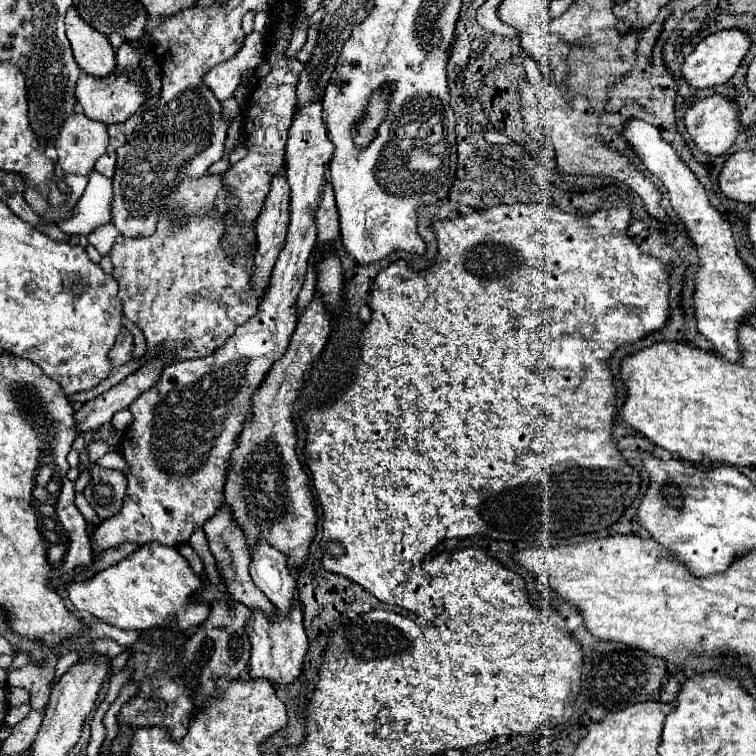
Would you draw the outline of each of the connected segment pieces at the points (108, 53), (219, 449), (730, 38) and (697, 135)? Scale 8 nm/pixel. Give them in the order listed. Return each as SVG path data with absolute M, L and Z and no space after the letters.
M73 6L65 14L65 26L79 68L91 76L109 76L115 70L115 52L107 36L85 24Z
M321 100L301 106L289 128L285 152L287 182L291 188L287 242L273 268L269 292L259 304L259 312L241 324L221 350L205 358L167 366L161 380L129 406L135 420L121 436L121 454L131 468L127 474L127 496L121 512L93 530L93 552L125 542L147 544L151 540L165 546L179 546L223 502L229 452L249 416L253 384L257 390L273 362L285 354L297 324L297 296L317 238L315 214L327 184L327 166L333 150Z
M721 30L721 32L715 32L715 34L707 36L685 58L683 68L681 68L683 80L691 88L697 88L697 90L715 88L715 86L721 86L721 84L729 82L735 76L735 72L737 72L743 56L749 50L749 46L751 46L751 38L745 32L739 32L739 30Z
M707 96L685 114L685 128L695 146L707 156L723 156L737 138L737 106L723 96Z

